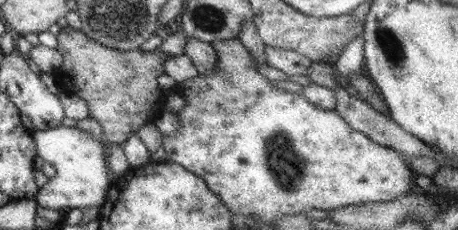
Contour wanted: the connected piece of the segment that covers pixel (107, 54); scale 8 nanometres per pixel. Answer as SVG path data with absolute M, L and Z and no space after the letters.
M69 25L61 28L57 40L57 50L62 54L63 62L53 76L56 76L63 92L86 101L89 116L102 125L102 141L121 146L160 114L165 92L159 87L157 78L166 73L164 64L172 56L160 49L150 52L113 50L92 41Z

